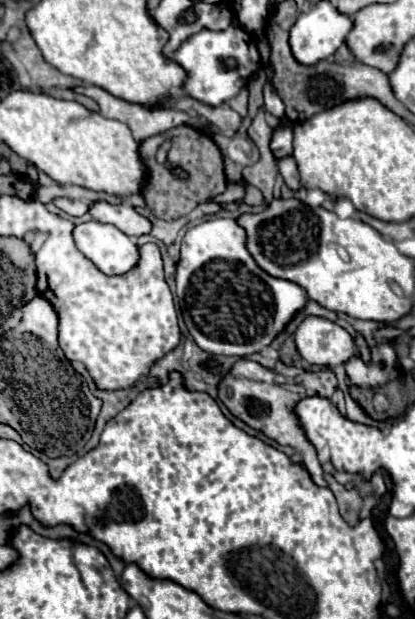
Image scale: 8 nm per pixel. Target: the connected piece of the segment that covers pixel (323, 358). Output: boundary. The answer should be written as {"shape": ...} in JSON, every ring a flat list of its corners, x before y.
{"shape":[[305,317,295,331,295,345,307,363,329,369,349,361,357,353,351,335,325,317]]}

